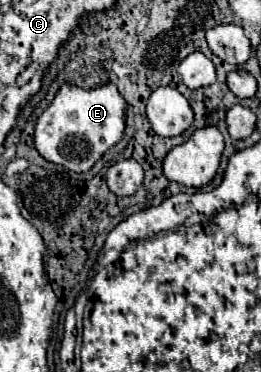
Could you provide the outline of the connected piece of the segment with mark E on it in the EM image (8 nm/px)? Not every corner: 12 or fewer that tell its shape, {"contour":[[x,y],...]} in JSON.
{"contour":[[112,82],[62,84],[34,148],[88,172],[122,140],[128,102]]}

